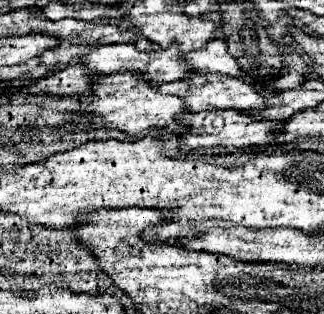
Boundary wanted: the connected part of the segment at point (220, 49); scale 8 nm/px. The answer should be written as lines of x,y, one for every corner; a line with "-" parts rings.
210,40
204,48
184,54
184,62
188,62
188,66
198,74
218,72
218,74
228,74
236,78
242,76
240,74
242,70
238,68
236,60
228,54
224,40

